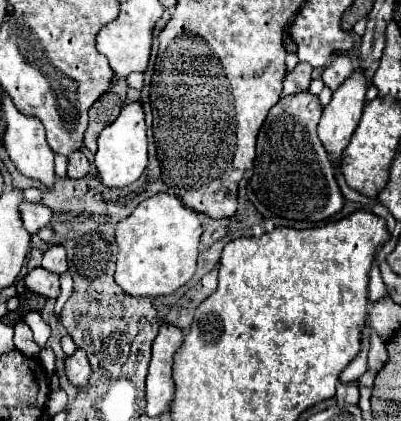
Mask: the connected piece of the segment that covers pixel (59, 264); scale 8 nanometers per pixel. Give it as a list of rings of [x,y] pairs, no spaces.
[[[54,245],[54,247],[48,247],[44,251],[44,257],[42,257],[42,267],[52,271],[52,273],[58,273],[62,275],[66,269],[68,269],[68,263],[66,263],[66,249],[62,245]]]

